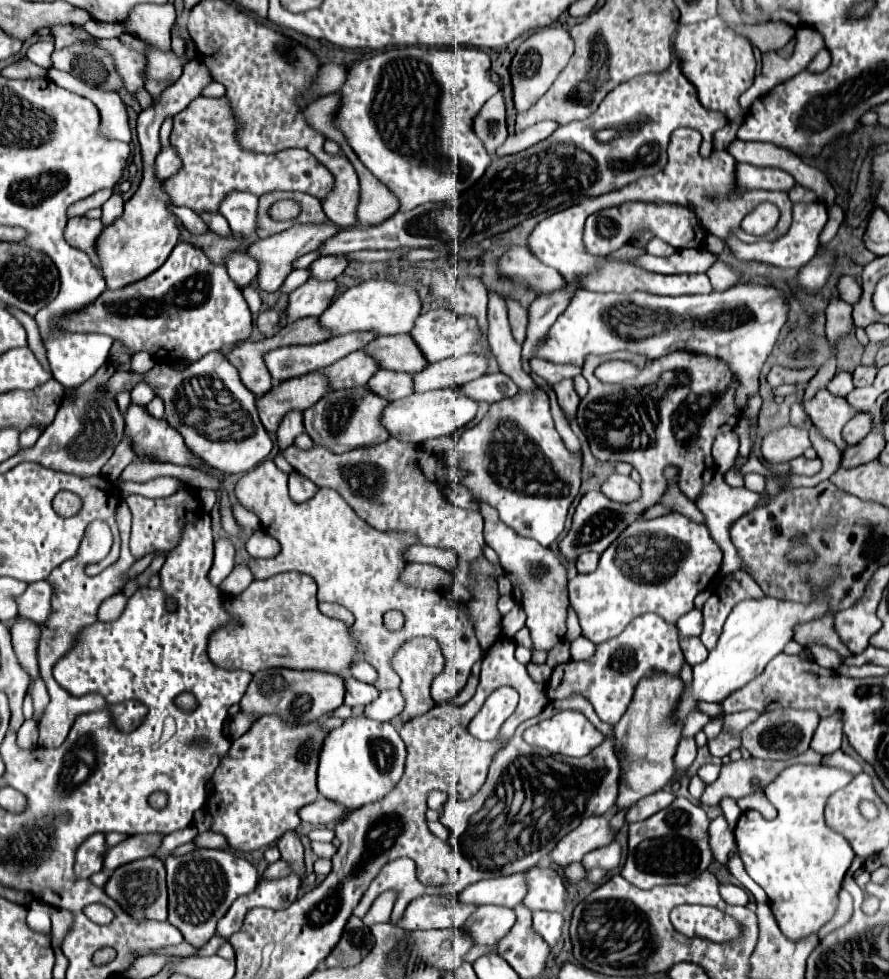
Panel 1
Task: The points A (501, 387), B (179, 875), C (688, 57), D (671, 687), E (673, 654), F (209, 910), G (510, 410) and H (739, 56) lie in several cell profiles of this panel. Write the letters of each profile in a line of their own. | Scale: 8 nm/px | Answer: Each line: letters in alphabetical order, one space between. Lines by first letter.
A
B F
C H
D
E
G

